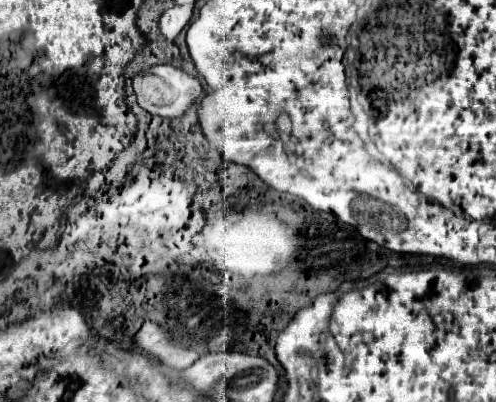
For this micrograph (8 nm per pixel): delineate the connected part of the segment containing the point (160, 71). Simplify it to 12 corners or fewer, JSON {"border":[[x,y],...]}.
{"border":[[173,65],[133,77],[139,105],[183,115],[201,97],[199,79]]}

